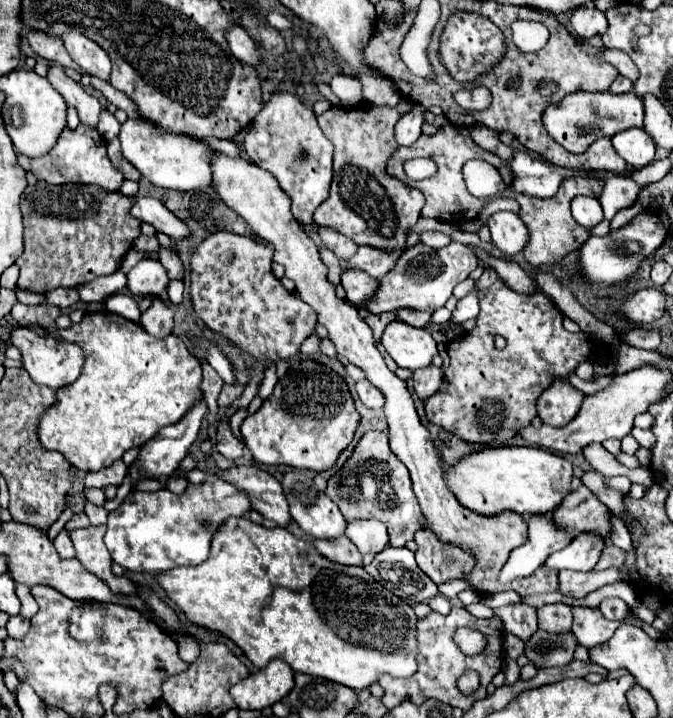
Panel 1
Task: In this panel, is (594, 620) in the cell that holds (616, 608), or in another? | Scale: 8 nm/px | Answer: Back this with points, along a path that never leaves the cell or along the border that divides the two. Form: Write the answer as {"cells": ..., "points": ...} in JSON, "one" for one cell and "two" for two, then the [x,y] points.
{"cells":"two","points":[[599,609],[602,612],[602,615],[604,615],[604,617],[607,617],[611,620],[622,622]]}

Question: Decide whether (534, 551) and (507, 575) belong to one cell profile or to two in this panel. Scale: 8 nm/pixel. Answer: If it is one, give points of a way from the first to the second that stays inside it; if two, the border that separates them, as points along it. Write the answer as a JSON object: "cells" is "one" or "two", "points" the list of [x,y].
{"cells":"one","points":[[521,564]]}

